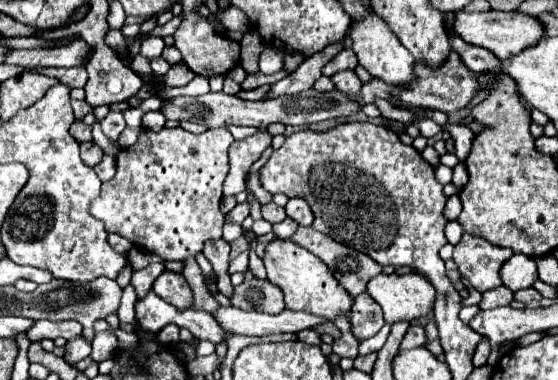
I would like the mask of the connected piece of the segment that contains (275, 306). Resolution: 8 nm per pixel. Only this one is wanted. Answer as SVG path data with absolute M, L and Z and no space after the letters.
M246 279L242 285L234 287L234 295L230 297L232 307L244 311L262 311L262 313L280 313L284 305L282 291L272 285L268 279Z

